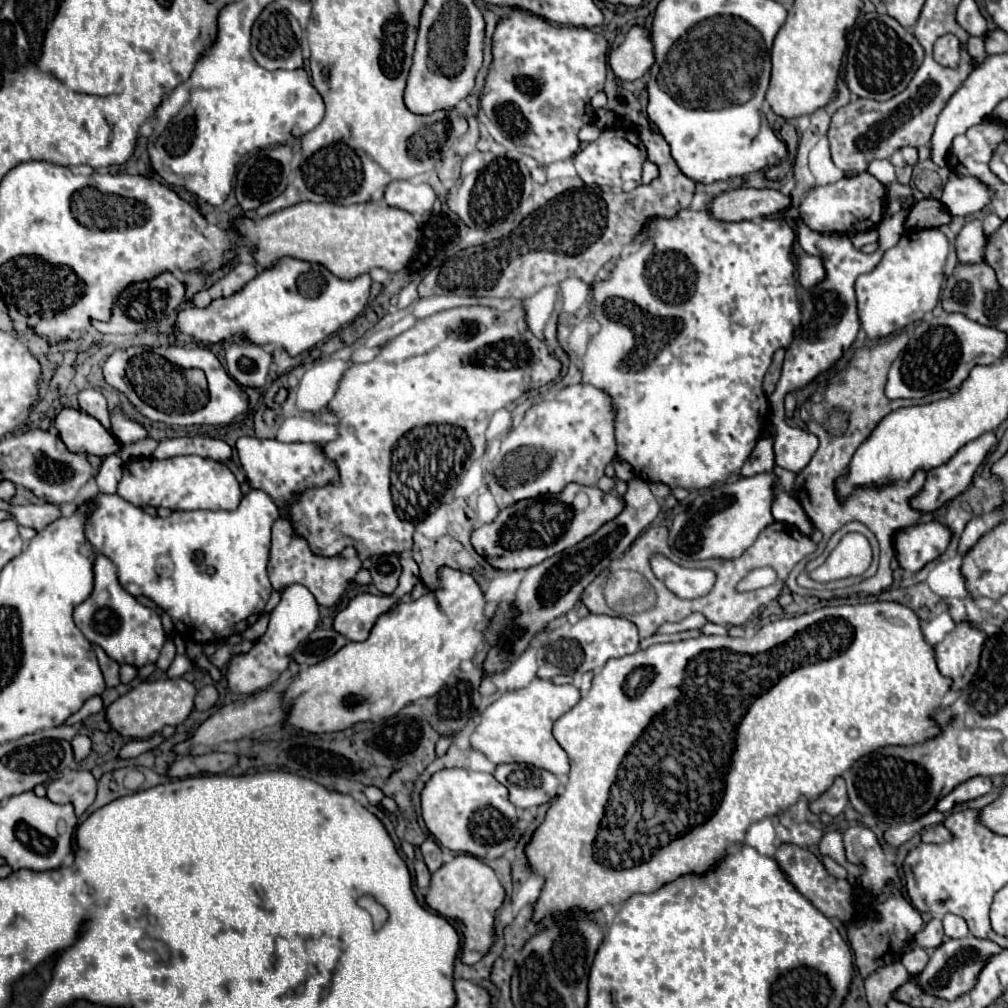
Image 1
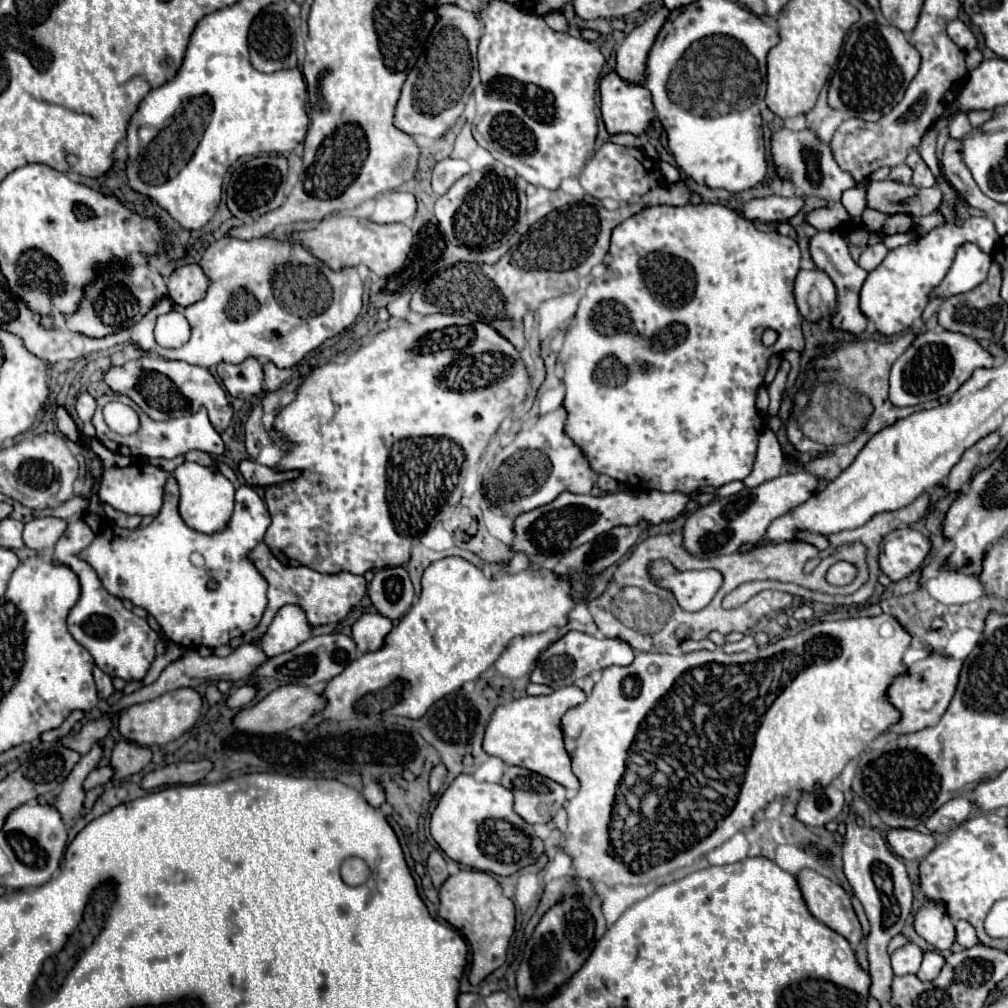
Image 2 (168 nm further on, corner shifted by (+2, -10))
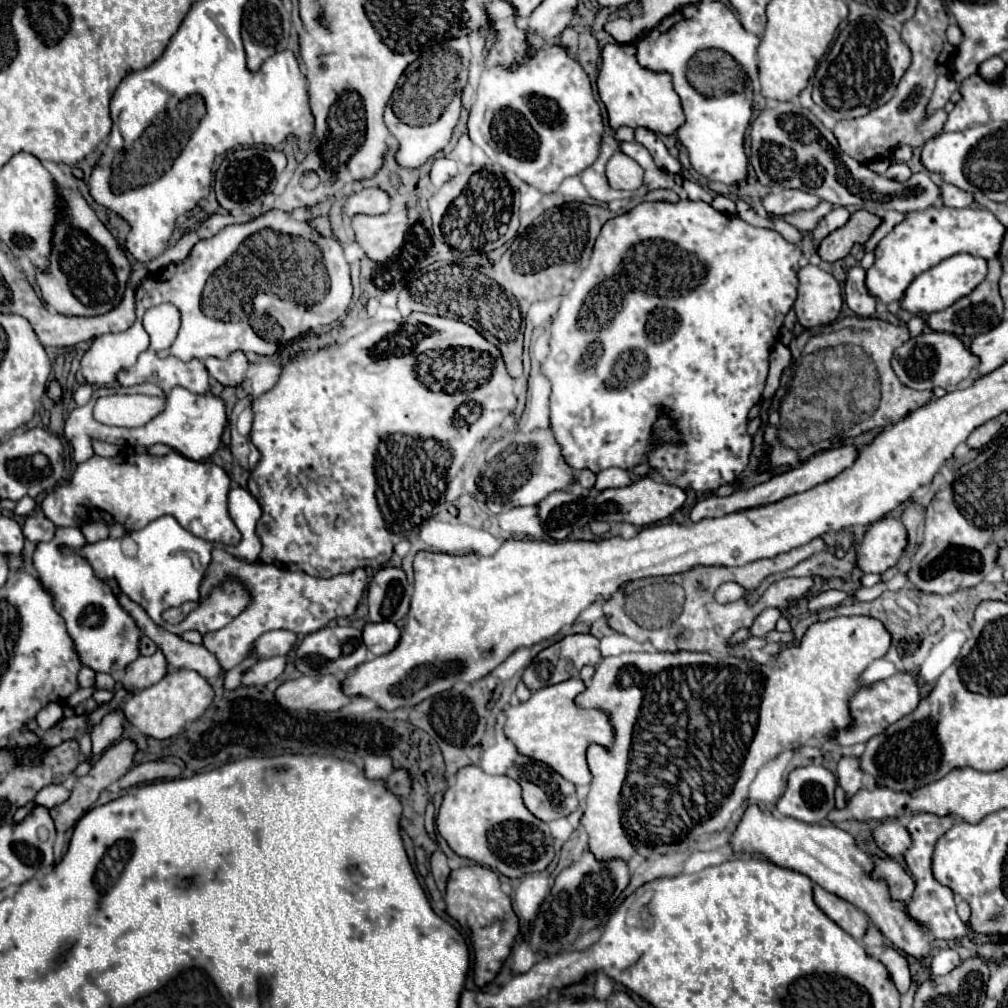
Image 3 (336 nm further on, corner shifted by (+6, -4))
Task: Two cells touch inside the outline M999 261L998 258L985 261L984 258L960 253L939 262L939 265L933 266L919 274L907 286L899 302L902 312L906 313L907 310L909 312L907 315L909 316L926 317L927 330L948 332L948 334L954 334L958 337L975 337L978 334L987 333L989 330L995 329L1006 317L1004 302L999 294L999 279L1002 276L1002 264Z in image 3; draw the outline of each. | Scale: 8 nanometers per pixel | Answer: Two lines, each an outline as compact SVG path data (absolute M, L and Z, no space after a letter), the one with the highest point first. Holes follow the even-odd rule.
M967 253L955 254L954 257L939 262L939 265L925 270L914 278L900 299L899 304L901 304L902 312L906 313L907 310L909 312L907 315L921 317L941 312L941 310L955 305L955 302L971 294L985 280L987 274L988 261L985 261L984 258L971 256Z
M998 258L988 261L988 274L985 280L971 294L961 298L958 302L955 302L955 305L951 305L949 308L941 310L941 312L926 316L927 330L948 332L948 334L954 334L958 337L975 337L978 334L995 329L1006 317L1004 302L999 294L999 279L1002 276L1002 264L999 261Z

